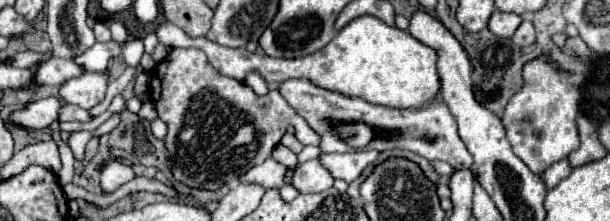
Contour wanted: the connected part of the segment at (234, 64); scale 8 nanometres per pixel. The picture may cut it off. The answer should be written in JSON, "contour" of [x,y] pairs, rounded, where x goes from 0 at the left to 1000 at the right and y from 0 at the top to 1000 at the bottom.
{"contour":[[[589,72],[575,90],[556,154],[523,235],[497,253],[497,262],[444,262],[405,235],[402,217],[372,217],[352,190],[339,190],[336,172],[307,172],[300,136],[293,136],[280,100],[267,100],[257,127],[257,172],[274,217],[290,208],[320,208],[330,217],[349,308],[356,308],[366,344],[382,353],[382,326],[425,326],[438,371],[467,371],[474,353],[503,353],[523,398],[556,416],[575,443],[595,443],[605,471],[634,480],[634,489],[687,489],[707,443],[713,443],[713,407],[720,407],[720,344],[713,317],[713,226],[693,208],[670,145],[654,136],[648,118],[634,118],[615,72]]]}

